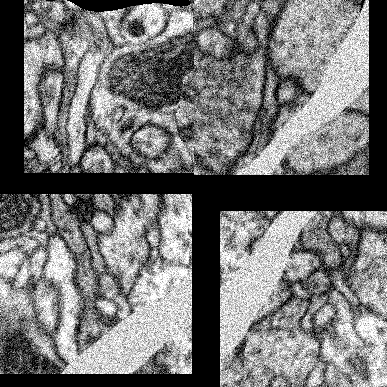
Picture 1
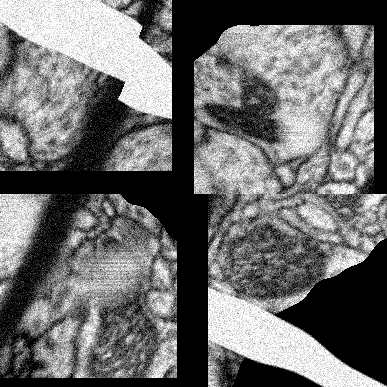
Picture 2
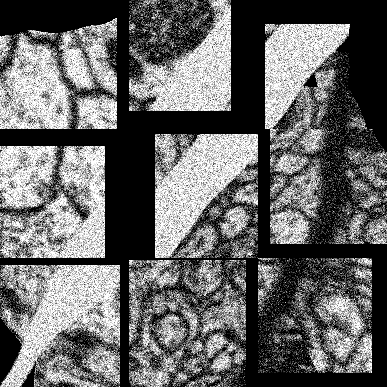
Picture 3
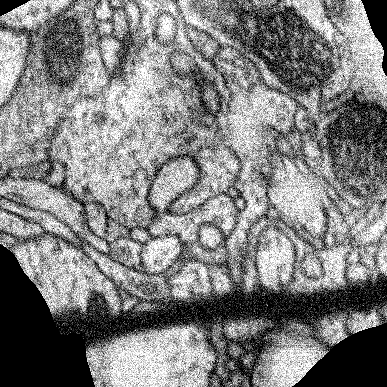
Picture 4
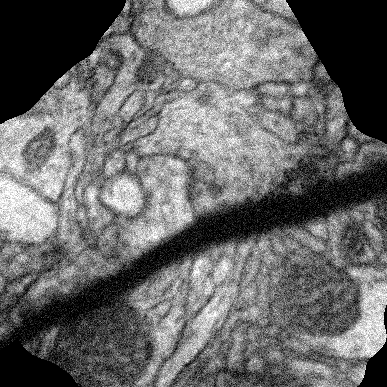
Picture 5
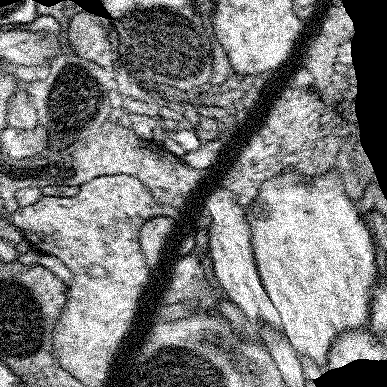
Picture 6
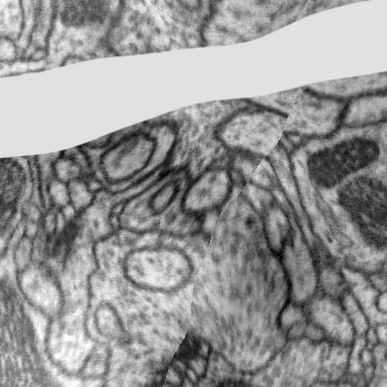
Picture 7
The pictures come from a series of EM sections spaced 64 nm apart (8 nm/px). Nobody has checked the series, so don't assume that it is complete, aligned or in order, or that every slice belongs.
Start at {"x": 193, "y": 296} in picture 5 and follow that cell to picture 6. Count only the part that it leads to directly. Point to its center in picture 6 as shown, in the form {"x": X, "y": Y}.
{"x": 206, "y": 129}

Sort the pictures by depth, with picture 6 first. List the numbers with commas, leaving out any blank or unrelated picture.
6, 3, 7, 4, 2, 1, 5

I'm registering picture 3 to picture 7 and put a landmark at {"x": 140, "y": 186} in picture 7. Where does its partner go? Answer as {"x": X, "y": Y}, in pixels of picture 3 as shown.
{"x": 187, "y": 297}

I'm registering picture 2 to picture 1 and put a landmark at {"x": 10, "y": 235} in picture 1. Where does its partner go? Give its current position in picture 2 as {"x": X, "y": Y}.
{"x": 288, "y": 232}

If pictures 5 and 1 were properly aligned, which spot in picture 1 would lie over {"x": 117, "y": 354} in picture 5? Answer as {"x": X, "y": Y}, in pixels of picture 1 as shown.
{"x": 144, "y": 71}

